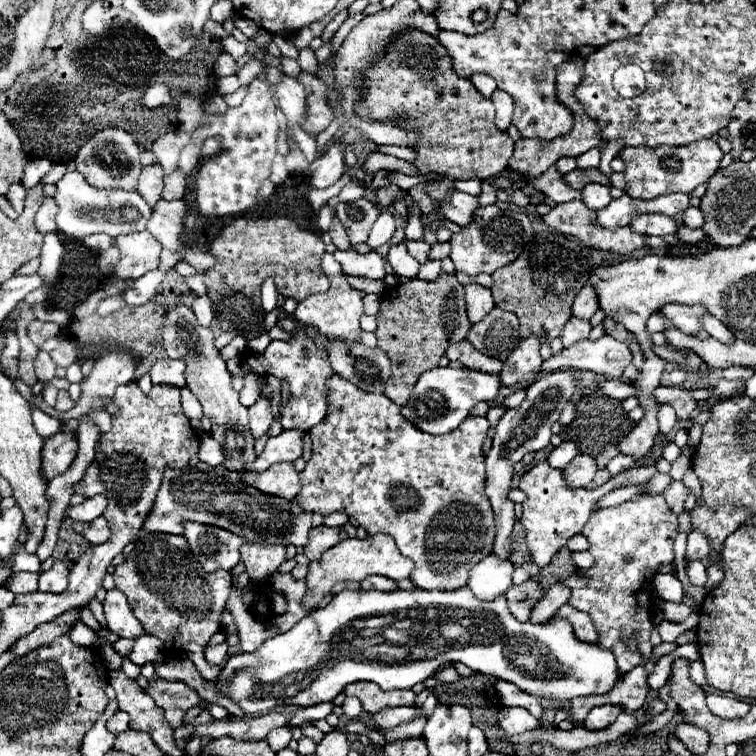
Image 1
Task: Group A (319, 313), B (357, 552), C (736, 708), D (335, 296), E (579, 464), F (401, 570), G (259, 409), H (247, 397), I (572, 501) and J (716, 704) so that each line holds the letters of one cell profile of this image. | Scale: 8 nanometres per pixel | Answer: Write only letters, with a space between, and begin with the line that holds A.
A D
B F
C J
E
G
H
I

